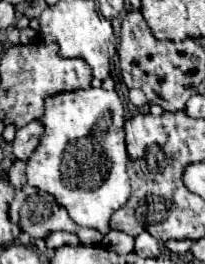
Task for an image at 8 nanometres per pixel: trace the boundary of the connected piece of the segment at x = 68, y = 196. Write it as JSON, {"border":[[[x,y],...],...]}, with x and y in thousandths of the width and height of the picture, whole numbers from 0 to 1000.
{"border":[[[385,337],[220,367],[220,428],[190,451],[220,481],[200,542],[132,610],[132,693],[239,723],[327,792],[337,822],[405,860],[522,890],[541,814],[600,784],[639,739],[610,648],[620,572],[600,466],[615,424],[561,341]]]}

